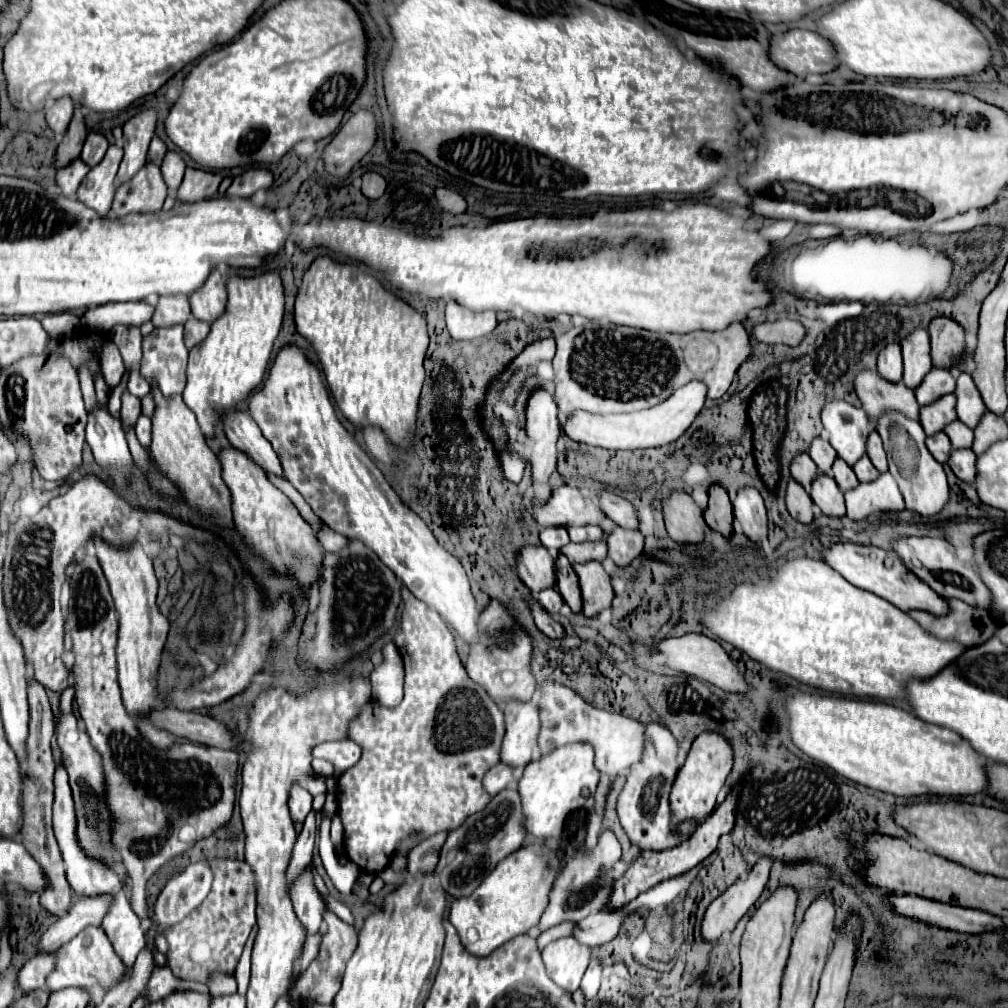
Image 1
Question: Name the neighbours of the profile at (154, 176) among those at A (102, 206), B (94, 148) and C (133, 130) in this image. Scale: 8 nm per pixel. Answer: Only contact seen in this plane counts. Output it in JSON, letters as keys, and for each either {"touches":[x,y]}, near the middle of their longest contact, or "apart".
{"A":{"touches":[112,201]},"B":"apart","C":{"touches":[137,171]}}

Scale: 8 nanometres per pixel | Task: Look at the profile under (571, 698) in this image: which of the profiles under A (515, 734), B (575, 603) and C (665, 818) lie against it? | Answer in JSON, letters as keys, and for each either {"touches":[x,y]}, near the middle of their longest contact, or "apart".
{"A":{"touches":[540,725]},"B":"apart","C":{"touches":[643,751]}}

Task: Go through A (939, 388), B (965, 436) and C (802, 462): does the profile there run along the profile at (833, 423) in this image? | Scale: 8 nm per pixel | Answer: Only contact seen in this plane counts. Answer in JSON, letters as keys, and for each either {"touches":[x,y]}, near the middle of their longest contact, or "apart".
{"A":"apart","B":"apart","C":"apart"}

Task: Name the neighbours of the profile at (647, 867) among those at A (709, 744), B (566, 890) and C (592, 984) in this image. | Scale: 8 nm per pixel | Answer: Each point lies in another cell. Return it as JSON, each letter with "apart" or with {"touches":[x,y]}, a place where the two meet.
{"A":{"touches":[709,814]},"B":{"touches":[610,894]},"C":"apart"}

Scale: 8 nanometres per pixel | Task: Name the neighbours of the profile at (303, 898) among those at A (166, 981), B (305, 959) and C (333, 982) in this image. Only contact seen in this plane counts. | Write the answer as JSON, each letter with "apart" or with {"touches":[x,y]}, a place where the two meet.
{"A":"apart","B":{"touches":[314,933]},"C":{"touches":[322,919]}}

